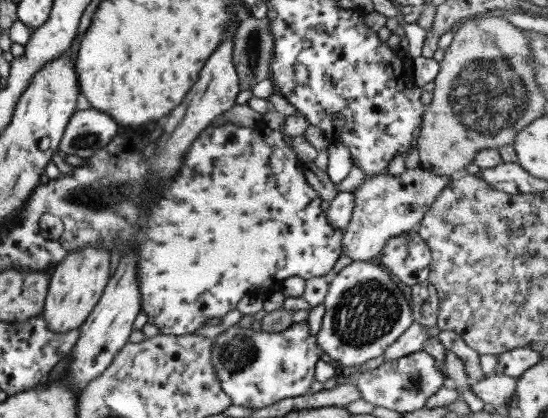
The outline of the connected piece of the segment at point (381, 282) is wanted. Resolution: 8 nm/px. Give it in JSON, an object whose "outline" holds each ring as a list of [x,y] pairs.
{"outline":[[[353,260],[336,273],[328,283],[328,288],[322,301],[324,312],[321,326],[314,335],[321,348],[323,358],[333,359],[345,367],[361,365],[369,359],[381,355],[388,345],[391,345],[414,321],[407,301],[401,291],[389,278],[389,272],[371,262]]]}

